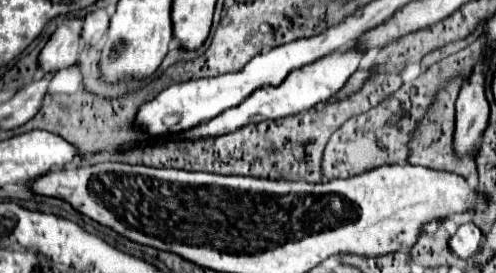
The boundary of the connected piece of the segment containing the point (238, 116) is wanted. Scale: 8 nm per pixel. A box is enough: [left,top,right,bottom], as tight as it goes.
[131,49,363,147]

